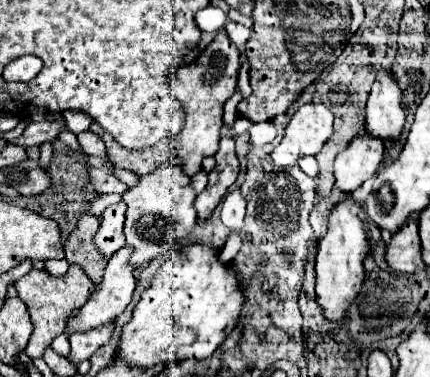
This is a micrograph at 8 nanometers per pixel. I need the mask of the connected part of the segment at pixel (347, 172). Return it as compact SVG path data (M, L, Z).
M362 131L362 135L358 135L336 157L334 163L336 189L340 189L344 195L350 195L376 173L382 159L384 145L378 139L372 139L366 131Z

